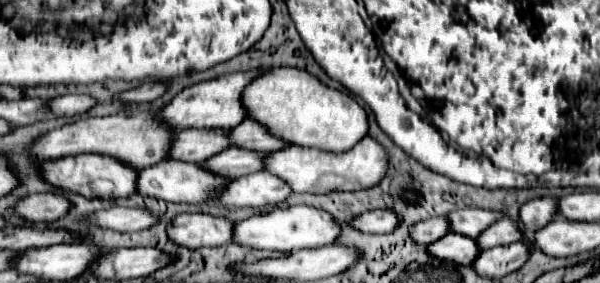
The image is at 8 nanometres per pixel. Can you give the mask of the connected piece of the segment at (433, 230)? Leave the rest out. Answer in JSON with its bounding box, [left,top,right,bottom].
[411,217,447,245]

